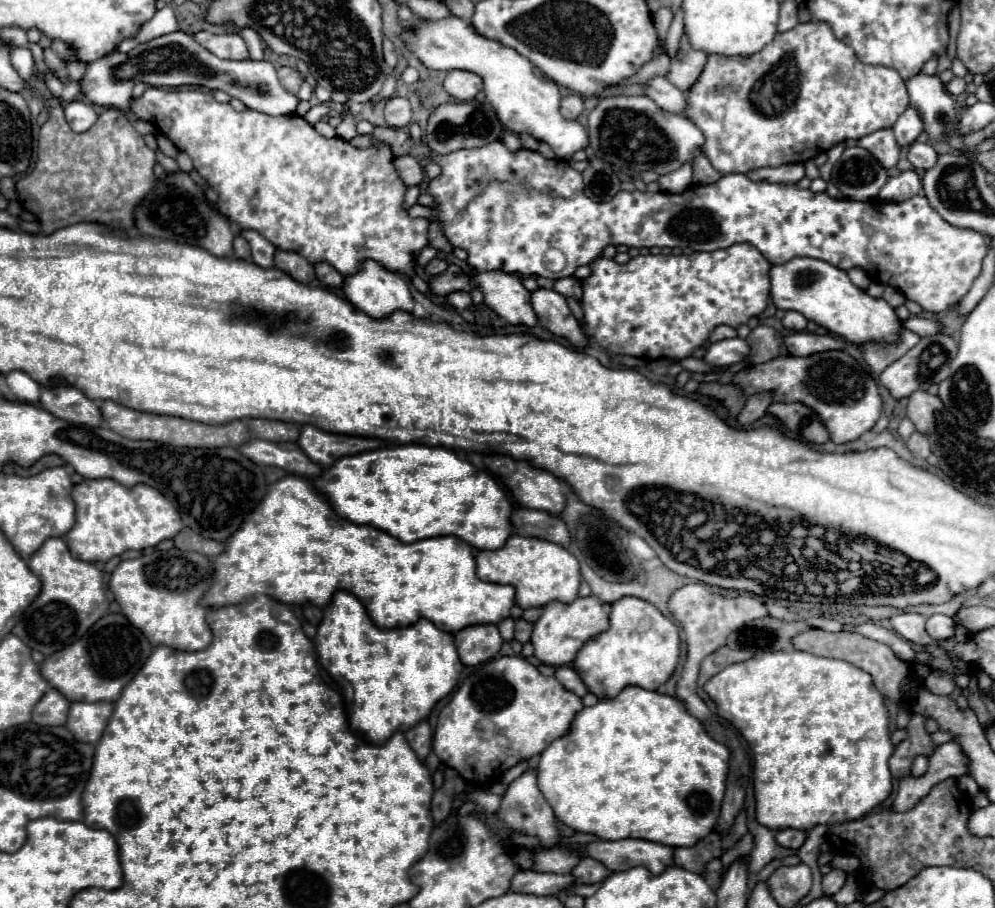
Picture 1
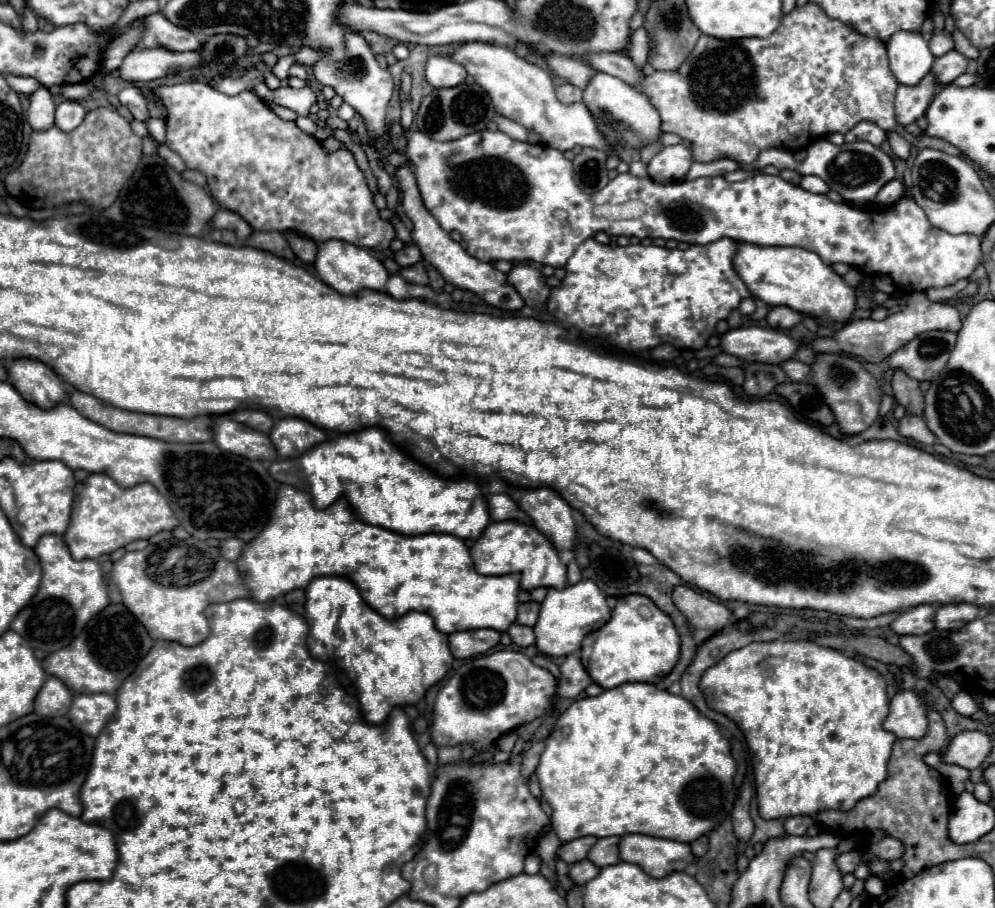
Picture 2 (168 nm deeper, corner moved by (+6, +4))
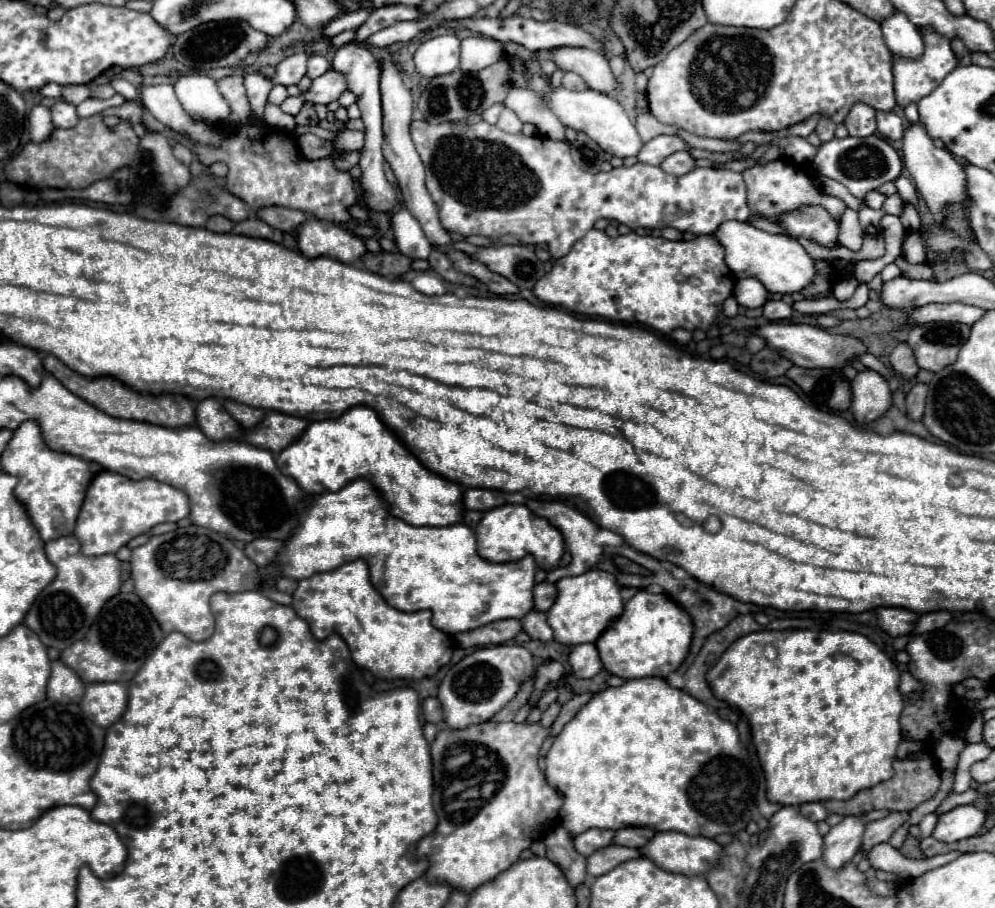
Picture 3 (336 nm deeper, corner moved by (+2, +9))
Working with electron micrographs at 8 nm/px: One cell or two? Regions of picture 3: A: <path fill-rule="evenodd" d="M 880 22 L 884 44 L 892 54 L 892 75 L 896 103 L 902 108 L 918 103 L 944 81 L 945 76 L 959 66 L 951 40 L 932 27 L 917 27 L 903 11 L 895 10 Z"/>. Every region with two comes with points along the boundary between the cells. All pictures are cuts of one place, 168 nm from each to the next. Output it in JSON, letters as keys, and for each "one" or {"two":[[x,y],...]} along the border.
{"A":{"two":[[917,27],[923,42],[923,51],[915,58],[893,54]]}}

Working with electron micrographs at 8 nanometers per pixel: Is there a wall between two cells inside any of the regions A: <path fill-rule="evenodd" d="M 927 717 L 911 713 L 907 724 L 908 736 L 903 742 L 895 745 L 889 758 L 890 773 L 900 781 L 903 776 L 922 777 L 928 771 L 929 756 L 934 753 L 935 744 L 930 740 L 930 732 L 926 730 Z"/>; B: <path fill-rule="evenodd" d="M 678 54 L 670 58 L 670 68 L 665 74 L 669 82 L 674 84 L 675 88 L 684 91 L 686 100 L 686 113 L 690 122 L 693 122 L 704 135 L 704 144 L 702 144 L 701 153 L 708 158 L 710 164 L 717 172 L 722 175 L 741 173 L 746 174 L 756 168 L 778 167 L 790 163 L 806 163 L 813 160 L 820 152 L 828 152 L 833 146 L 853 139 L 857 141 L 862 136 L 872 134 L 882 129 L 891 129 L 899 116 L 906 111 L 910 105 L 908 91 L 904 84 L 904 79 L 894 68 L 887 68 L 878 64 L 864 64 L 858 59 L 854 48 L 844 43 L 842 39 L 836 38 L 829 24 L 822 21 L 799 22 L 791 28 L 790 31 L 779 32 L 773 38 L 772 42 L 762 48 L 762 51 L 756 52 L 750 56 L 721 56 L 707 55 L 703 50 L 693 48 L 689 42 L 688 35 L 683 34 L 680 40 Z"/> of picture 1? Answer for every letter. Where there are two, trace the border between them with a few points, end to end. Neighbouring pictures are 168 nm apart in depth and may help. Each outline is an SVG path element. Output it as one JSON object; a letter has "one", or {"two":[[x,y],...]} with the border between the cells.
{"A":{"two":[[928,757],[925,754],[919,754],[913,760],[910,769],[911,774]]},"B":{"two":[[707,55],[699,75],[684,91]]}}

